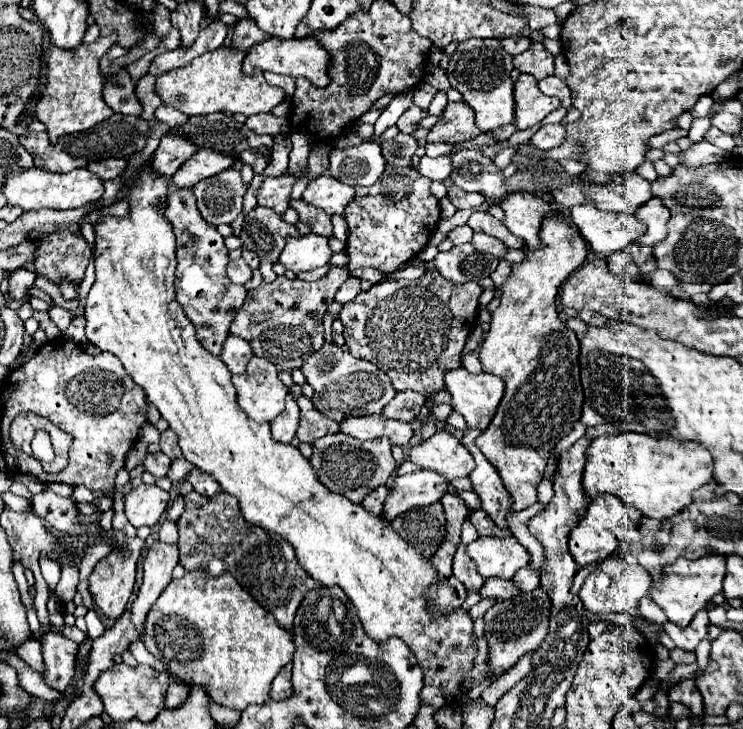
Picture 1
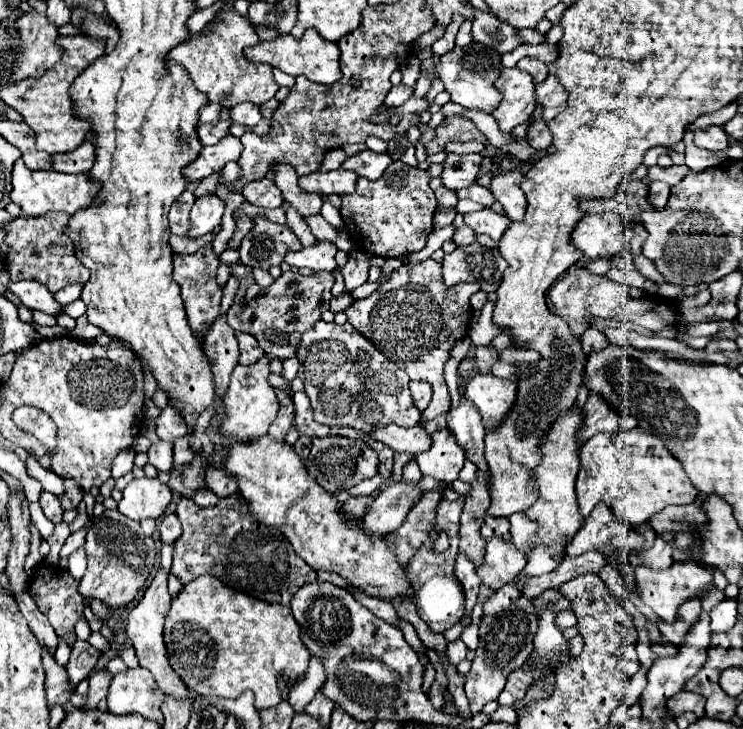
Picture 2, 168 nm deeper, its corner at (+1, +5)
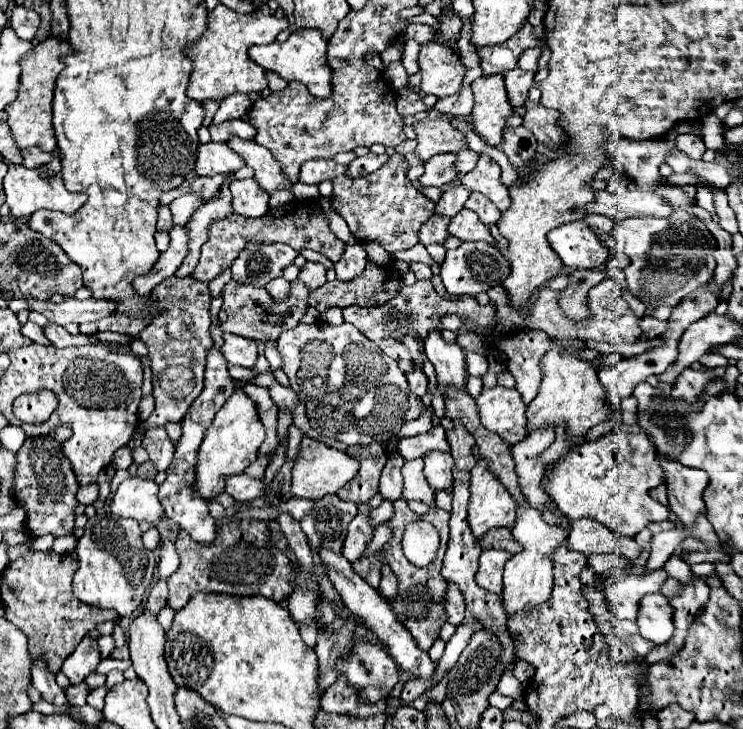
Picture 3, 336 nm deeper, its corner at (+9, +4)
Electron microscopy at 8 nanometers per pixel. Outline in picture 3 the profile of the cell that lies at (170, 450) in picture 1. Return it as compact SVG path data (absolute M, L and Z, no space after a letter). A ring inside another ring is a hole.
M170 276L170 280L164 280L158 284L158 288L152 290L152 296L158 298L158 308L162 308L162 316L154 320L148 328L140 332L140 340L148 346L148 358L152 362L152 384L154 384L154 398L156 398L156 408L150 414L148 420L144 420L144 430L154 428L154 426L164 426L166 422L180 422L184 414L188 412L190 404L194 398L204 388L204 368L206 368L206 352L212 348L212 338L210 338L210 294L208 294L208 284L202 284L190 276L186 278L176 278Z

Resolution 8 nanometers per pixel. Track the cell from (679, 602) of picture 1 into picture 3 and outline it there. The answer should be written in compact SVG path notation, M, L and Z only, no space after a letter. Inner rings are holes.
M656 570L644 576L638 574L612 574L601 584L610 612L618 619L635 621L638 618L638 602L650 592L660 592L668 574Z

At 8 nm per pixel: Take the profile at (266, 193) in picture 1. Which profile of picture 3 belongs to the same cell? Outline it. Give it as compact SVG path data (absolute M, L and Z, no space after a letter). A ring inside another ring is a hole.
M232 180L230 182L232 192L232 208L234 212L246 216L246 218L260 218L268 210L268 194L262 192L260 184L250 180Z

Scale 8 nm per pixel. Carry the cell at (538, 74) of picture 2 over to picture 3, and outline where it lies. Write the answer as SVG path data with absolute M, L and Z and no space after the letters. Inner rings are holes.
M514 68L510 72L504 72L504 82L510 106L520 108L528 100L528 90L534 86L534 72L524 72L520 68Z

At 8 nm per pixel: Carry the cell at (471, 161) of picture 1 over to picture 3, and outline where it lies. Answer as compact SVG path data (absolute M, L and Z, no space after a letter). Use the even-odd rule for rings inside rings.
M438 154L434 158L430 158L424 164L424 174L420 176L420 184L422 186L444 186L444 184L452 184L456 180L456 170L454 170L454 154Z

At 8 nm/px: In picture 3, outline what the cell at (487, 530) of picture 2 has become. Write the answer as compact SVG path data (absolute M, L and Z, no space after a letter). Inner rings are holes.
M494 528L494 530L486 532L480 546L484 550L486 548L504 548L504 550L510 550L512 554L522 550L522 546L512 538L512 532L508 528Z

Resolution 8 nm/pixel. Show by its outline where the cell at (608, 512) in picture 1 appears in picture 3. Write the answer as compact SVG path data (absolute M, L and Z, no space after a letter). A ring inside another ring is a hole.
M582 518L582 520L576 520L570 524L570 534L568 534L566 546L570 550L582 552L584 556L622 552L626 558L632 558L634 554L638 554L638 550L634 550L632 540L628 546L618 546L618 538L614 532L610 532L596 520L588 520L588 518Z

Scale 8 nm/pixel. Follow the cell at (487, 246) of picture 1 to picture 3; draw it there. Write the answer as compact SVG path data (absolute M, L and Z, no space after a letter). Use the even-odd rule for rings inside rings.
M432 216L426 224L422 224L420 228L420 244L428 246L428 244L442 244L446 238L448 238L448 224L450 224L450 218L438 218L438 216Z

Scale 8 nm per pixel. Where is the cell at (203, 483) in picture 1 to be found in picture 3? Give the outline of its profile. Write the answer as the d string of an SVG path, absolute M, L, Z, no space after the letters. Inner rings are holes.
M246 474L230 476L226 480L226 492L240 502L250 502L264 494L264 480L262 478L250 478Z

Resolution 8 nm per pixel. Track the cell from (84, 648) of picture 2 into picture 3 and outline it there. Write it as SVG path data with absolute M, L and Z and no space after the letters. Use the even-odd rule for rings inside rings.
M86 636L74 654L70 654L64 660L62 672L68 676L70 684L80 684L84 682L84 678L88 674L92 674L96 670L96 666L100 664L100 650L98 650L98 642L90 636Z

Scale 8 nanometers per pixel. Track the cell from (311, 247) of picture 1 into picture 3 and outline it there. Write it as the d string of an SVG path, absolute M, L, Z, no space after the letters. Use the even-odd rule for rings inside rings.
M306 262L302 266L302 272L298 278L302 280L302 284L306 284L308 290L320 288L326 282L326 268L322 264L316 264L316 262Z

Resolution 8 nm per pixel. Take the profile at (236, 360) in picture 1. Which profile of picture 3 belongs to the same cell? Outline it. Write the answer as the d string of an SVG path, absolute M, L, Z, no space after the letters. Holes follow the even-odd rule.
M224 334L222 354L230 364L252 368L256 364L256 358L258 358L258 344L256 344L256 340L250 340L244 336Z

